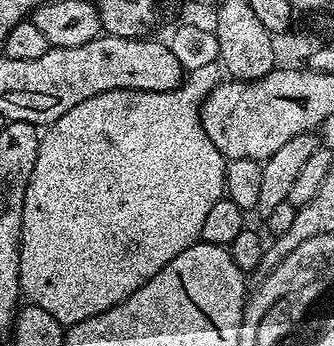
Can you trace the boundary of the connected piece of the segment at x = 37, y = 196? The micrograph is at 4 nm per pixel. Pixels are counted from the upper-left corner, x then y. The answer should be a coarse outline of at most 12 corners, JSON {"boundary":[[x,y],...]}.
{"boundary":[[97,93],[42,132],[19,285],[62,325],[200,242],[200,96]]}

